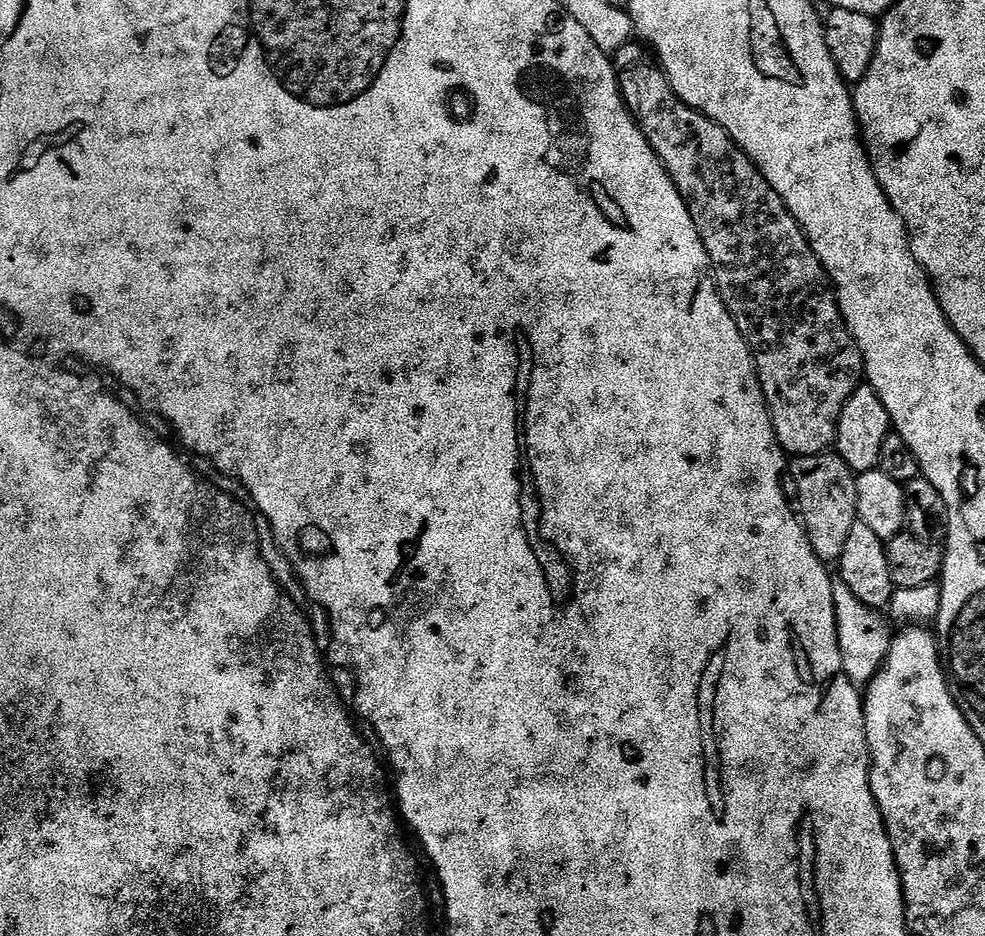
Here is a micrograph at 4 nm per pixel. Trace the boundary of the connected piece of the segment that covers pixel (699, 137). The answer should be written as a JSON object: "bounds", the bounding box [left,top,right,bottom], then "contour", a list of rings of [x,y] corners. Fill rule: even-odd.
{"bounds":[614,42,864,457],"contour":[[[630,42],[622,46],[614,54],[614,67],[616,70],[616,81],[620,84],[620,94],[624,97],[624,103],[628,105],[628,111],[632,114],[632,119],[640,125],[642,134],[647,138],[648,145],[656,151],[656,156],[664,163],[665,170],[675,182],[676,188],[682,194],[686,206],[690,210],[690,218],[694,218],[694,226],[702,238],[702,242],[708,251],[708,262],[711,271],[714,273],[716,288],[720,291],[720,297],[725,306],[728,307],[729,314],[734,318],[742,338],[752,351],[752,357],[756,363],[756,372],[760,376],[760,385],[764,391],[764,401],[768,404],[768,413],[772,419],[772,429],[776,435],[777,442],[789,457],[798,456],[819,456],[820,453],[829,451],[836,442],[836,423],[840,420],[842,410],[846,402],[854,394],[854,390],[859,388],[864,376],[864,360],[860,357],[859,350],[856,349],[856,341],[848,332],[848,325],[844,322],[844,315],[840,313],[840,305],[836,303],[836,293],[828,279],[824,275],[824,267],[820,264],[820,259],[814,254],[808,237],[800,229],[800,224],[790,214],[790,210],[782,202],[782,198],[766,182],[766,178],[756,169],[752,159],[735,144],[726,134],[722,126],[718,126],[710,118],[706,118],[698,110],[686,106],[674,94],[674,90],[668,84],[668,79],[664,77],[663,71],[659,67],[648,65],[650,52],[643,43]]]}

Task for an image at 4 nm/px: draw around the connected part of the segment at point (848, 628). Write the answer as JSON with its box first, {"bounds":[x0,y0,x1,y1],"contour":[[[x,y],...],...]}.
{"bounds":[832,579,893,686],"contour":[[[833,579],[832,593],[834,594],[838,646],[842,650],[844,663],[843,672],[848,675],[852,684],[866,686],[884,667],[884,659],[892,645],[893,625],[881,609],[866,606],[866,602],[858,602],[858,598],[850,594],[850,588],[846,586],[844,580]]]}

